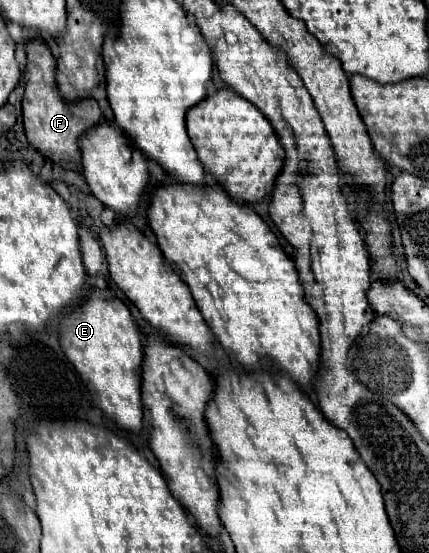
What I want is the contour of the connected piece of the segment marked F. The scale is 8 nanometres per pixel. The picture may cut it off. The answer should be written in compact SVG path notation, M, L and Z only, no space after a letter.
M35 36L27 48L27 62L25 62L25 96L23 96L23 124L27 140L51 162L73 168L79 166L81 152L79 152L79 136L89 130L91 126L103 122L103 114L99 104L93 98L83 98L75 104L67 102L55 84L55 58L47 46L47 42Z

